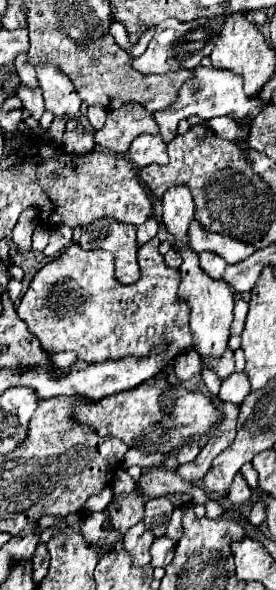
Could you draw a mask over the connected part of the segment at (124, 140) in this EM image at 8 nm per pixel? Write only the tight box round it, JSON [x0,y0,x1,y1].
[94,104,156,154]

